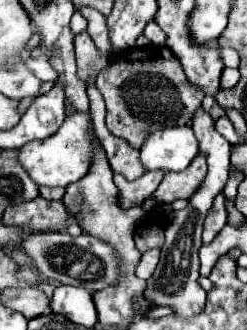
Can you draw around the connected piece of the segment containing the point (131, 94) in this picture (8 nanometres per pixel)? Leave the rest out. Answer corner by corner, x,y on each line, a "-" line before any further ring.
155,45
115,53
107,71
99,73
97,89
107,103
107,129
111,135
125,139
133,149
139,149
145,137
155,129
187,125
205,97
189,85
183,65
171,49

